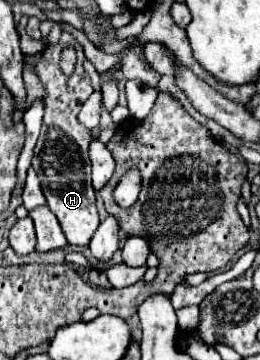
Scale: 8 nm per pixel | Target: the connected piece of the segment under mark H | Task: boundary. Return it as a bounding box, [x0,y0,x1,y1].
[33,31,99,247]

